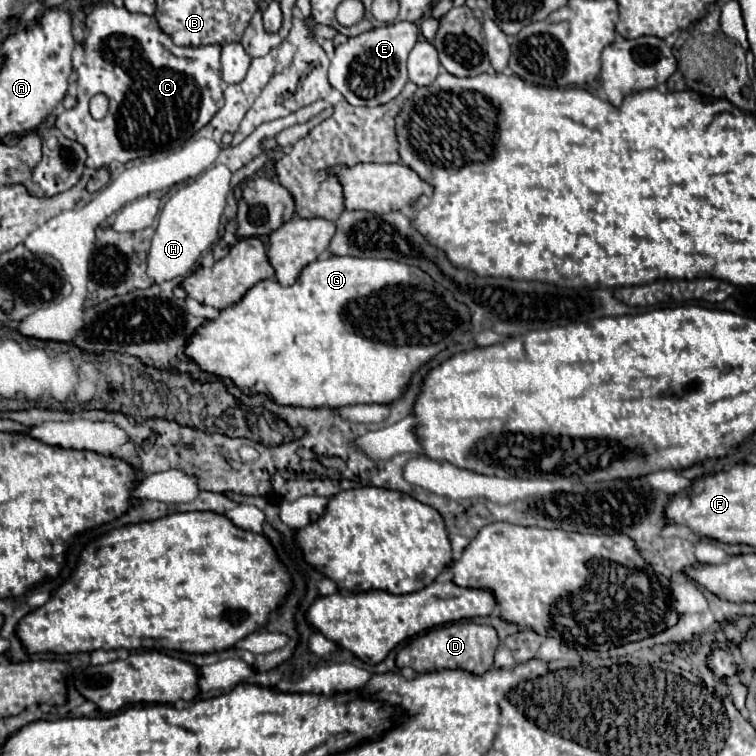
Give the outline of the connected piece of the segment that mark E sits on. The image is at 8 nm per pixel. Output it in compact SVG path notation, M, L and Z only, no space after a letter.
M400 21L394 25L384 25L370 29L362 35L350 37L346 43L336 47L336 55L330 63L330 85L338 89L350 105L374 107L398 97L408 83L408 53L418 41L418 25L410 21Z

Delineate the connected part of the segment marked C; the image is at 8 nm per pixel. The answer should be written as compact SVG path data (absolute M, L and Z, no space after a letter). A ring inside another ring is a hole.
M112 3L98 5L86 19L88 35L84 41L86 63L78 69L78 105L58 115L56 127L70 139L84 145L90 169L108 167L112 161L128 163L138 157L146 157L158 151L168 151L186 143L196 131L200 131L214 113L224 105L222 77L220 77L220 45L204 47L174 47L170 35L166 35L156 17L130 13L126 7L118 9ZM104 93L110 99L110 111L102 121L92 119L88 101L92 95Z

